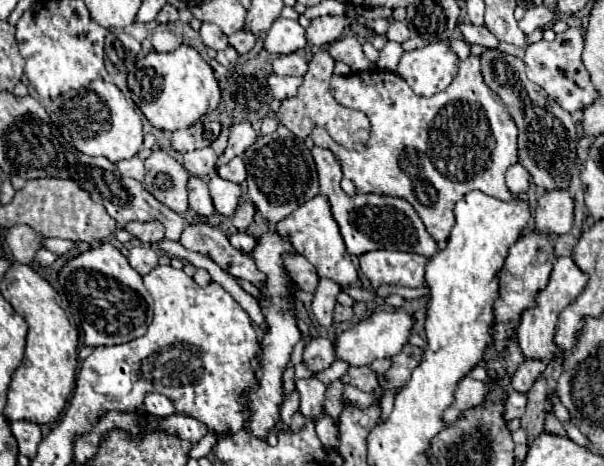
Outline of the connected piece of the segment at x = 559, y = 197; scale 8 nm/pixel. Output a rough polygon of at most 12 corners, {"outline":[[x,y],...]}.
{"outline":[[568,190],[538,200],[534,230],[568,234],[574,200]]}

